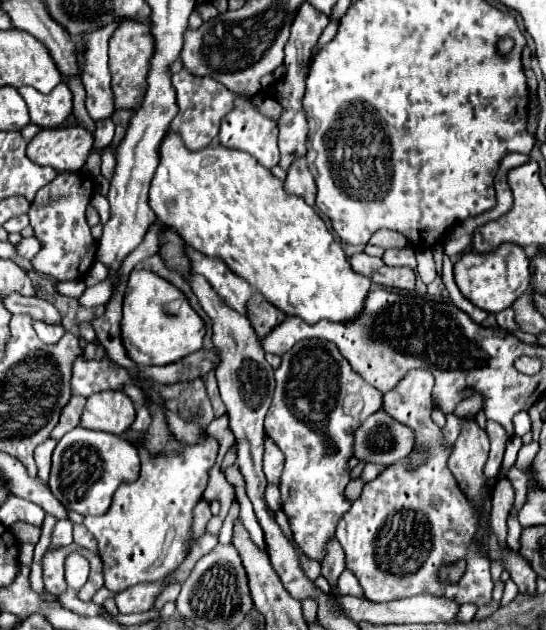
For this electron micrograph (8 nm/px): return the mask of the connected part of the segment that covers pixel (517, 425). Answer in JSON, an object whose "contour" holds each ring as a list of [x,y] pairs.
{"contour":[[[520,412],[514,416],[514,434],[524,436],[526,432],[530,432],[530,416],[528,412]]]}

